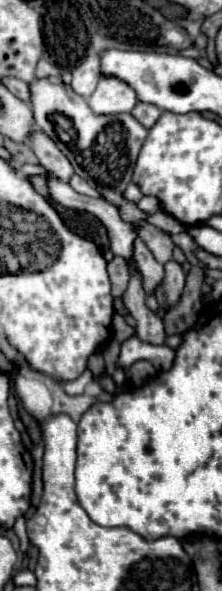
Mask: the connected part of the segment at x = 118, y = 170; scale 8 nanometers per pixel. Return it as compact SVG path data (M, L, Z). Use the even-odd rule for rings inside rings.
M44 77L44 79L34 79L30 83L30 103L34 109L34 119L36 125L50 135L50 139L60 147L60 151L68 157L68 161L74 167L74 173L80 175L82 179L86 179L86 183L90 187L94 187L108 203L112 203L114 207L118 207L122 219L126 219L126 223L136 223L136 221L148 221L150 225L154 225L160 231L166 233L182 233L186 231L186 227L182 223L178 223L174 217L170 217L164 211L158 213L144 213L142 209L138 209L136 203L126 203L126 199L122 199L122 191L126 191L126 187L132 183L132 173L134 173L134 163L138 159L140 147L146 139L148 129L142 127L134 115L130 113L122 113L122 115L94 115L94 111L90 111L88 101L74 93L74 89L70 85L66 85L62 79L58 77ZM54 113L64 113L72 123L74 129L78 131L78 141L76 147L70 149L66 143L62 143L54 131L54 125L50 121L50 115Z

